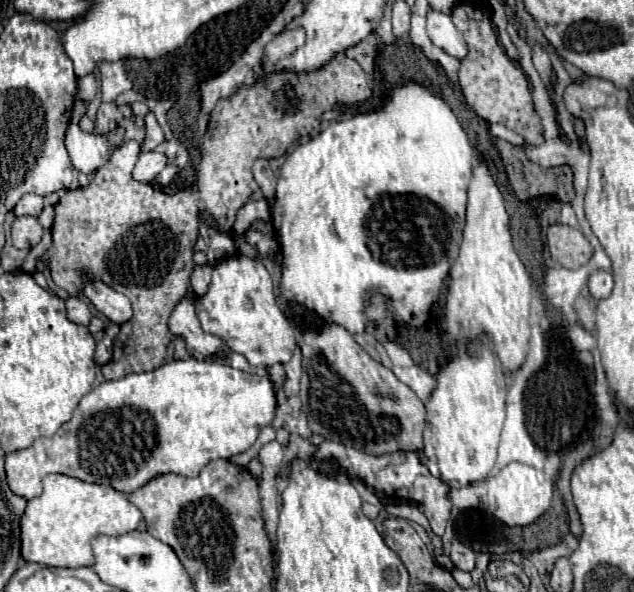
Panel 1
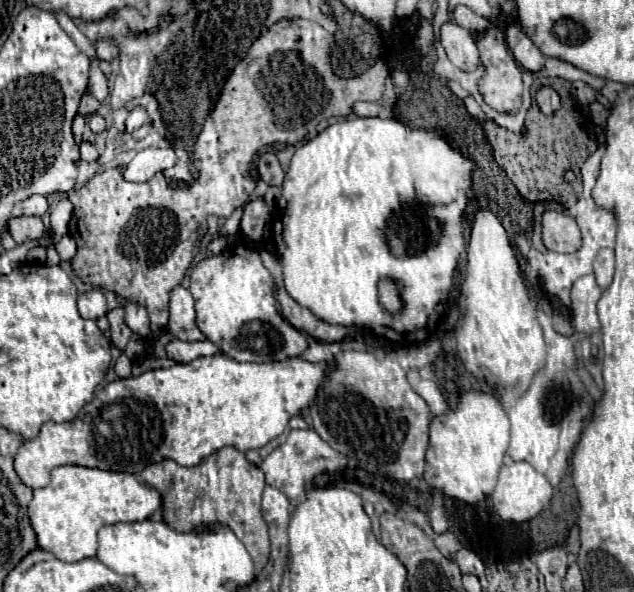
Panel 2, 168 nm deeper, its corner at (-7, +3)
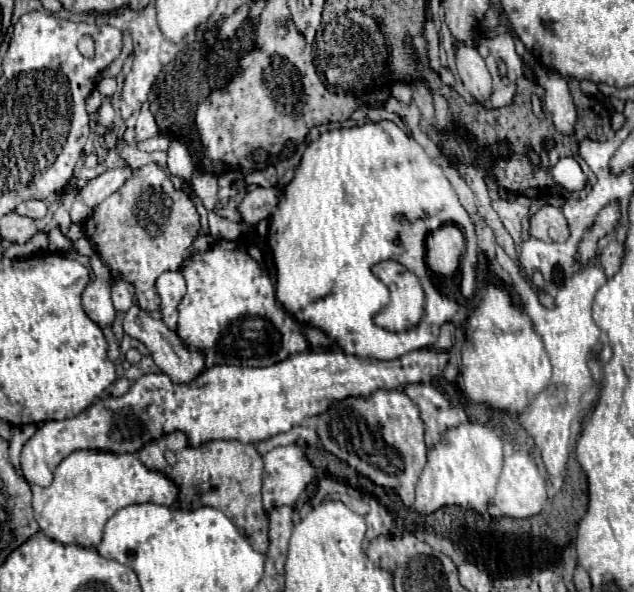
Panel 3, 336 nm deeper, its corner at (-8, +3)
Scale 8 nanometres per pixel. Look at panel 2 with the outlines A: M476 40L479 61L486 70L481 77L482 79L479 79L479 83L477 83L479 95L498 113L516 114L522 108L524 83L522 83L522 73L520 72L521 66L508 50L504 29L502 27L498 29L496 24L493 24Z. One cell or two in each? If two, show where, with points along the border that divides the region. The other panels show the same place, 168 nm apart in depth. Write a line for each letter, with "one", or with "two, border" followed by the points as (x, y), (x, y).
A: one

